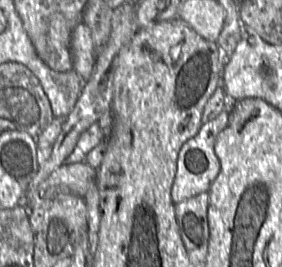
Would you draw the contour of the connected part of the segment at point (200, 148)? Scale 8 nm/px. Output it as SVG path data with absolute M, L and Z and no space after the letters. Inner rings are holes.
M227 96L227 109L223 110L214 120L203 123L199 132L181 147L177 159L176 175L171 188L171 199L174 204L207 192L218 176L220 161L214 151L214 145L217 136L228 124L229 110L234 102L236 101Z

